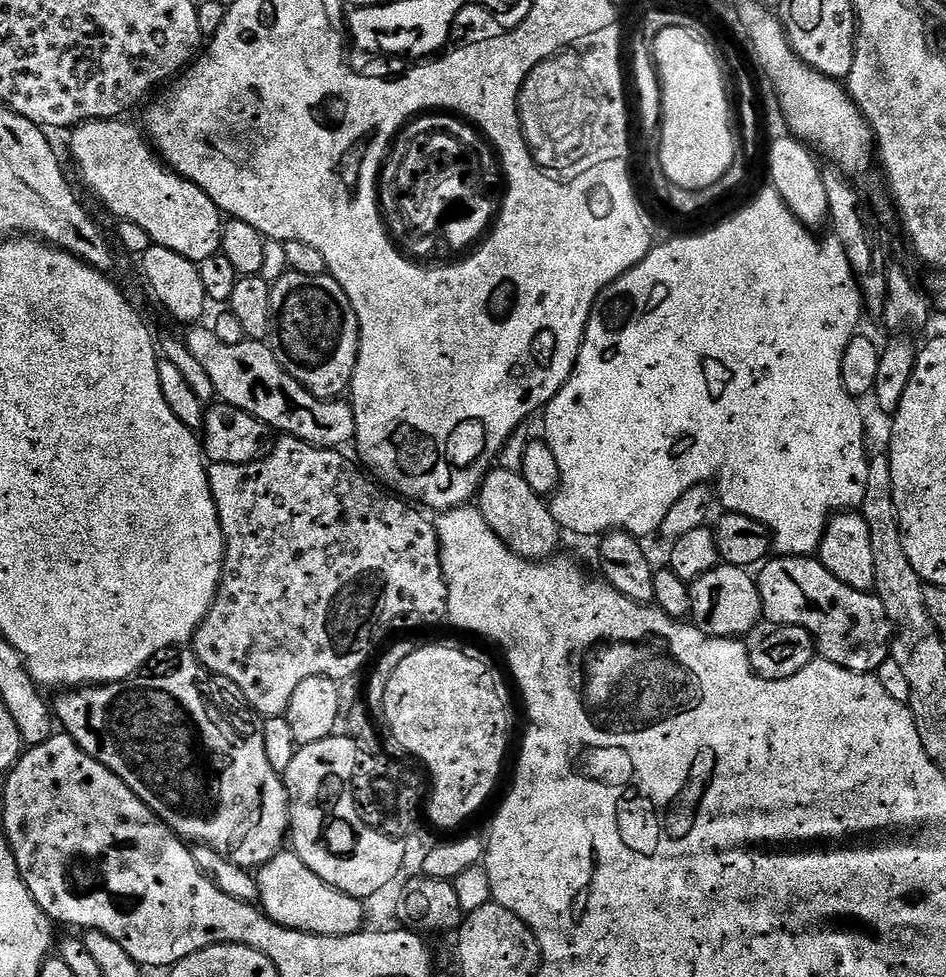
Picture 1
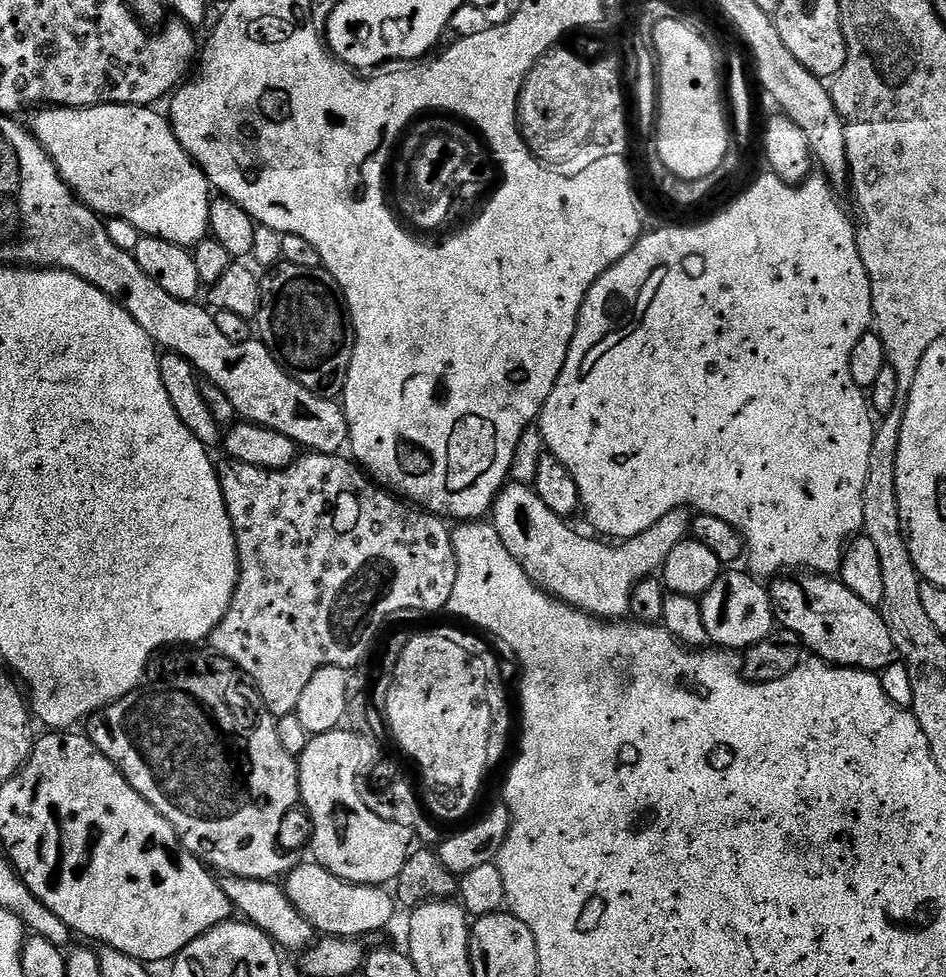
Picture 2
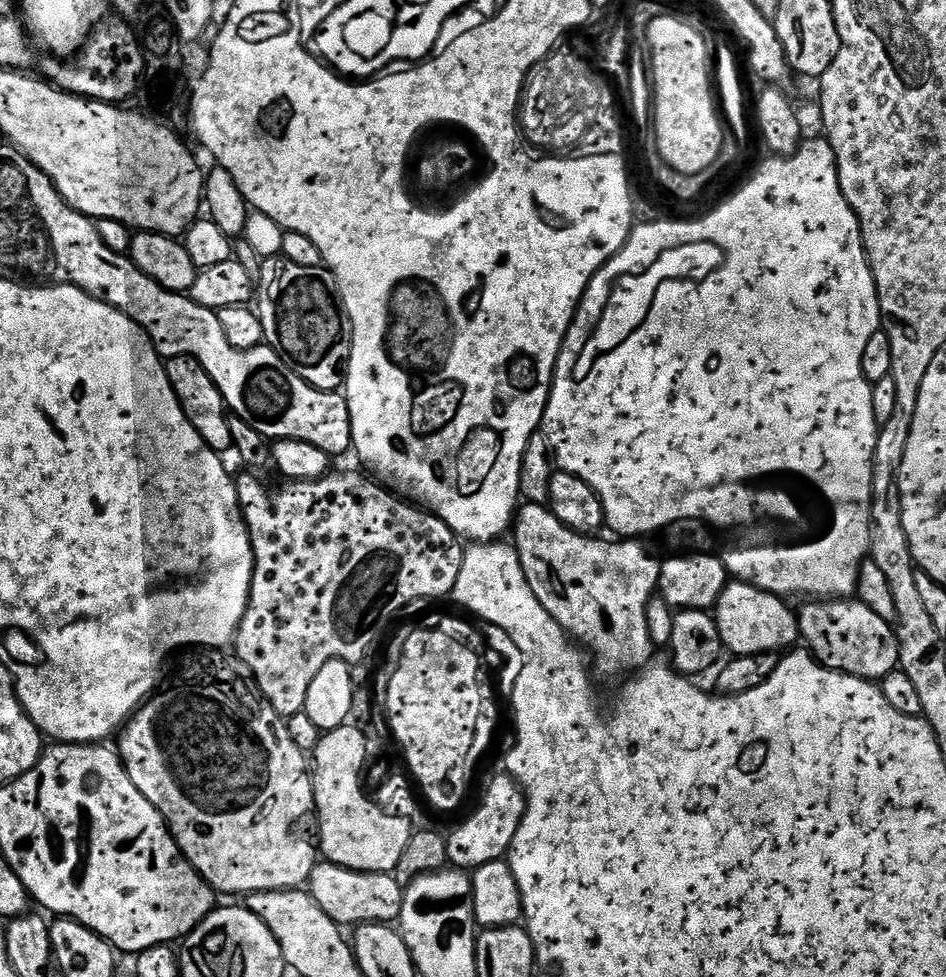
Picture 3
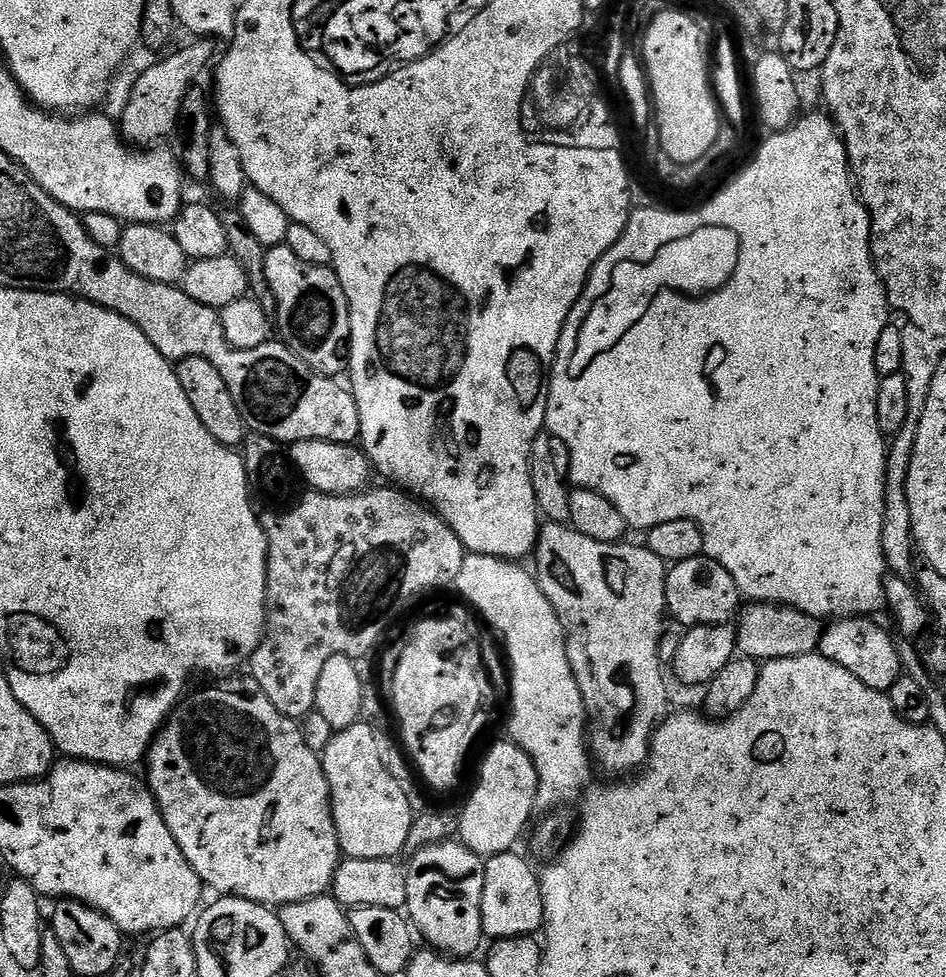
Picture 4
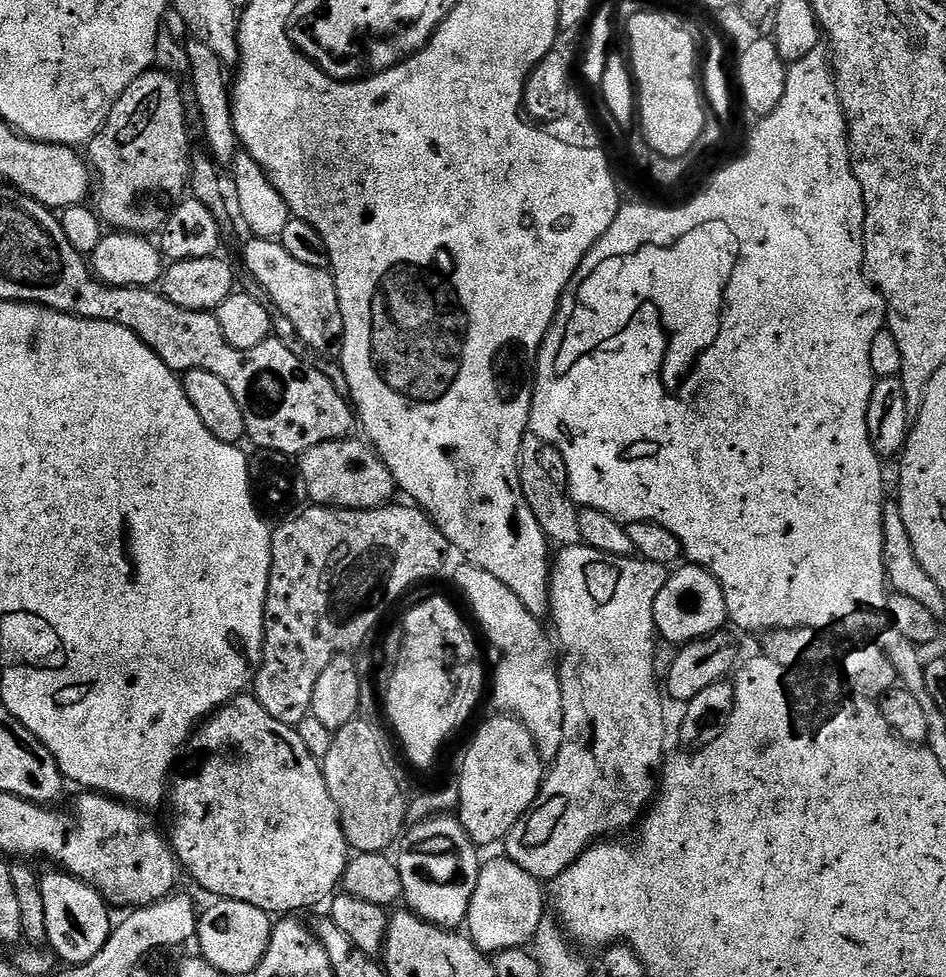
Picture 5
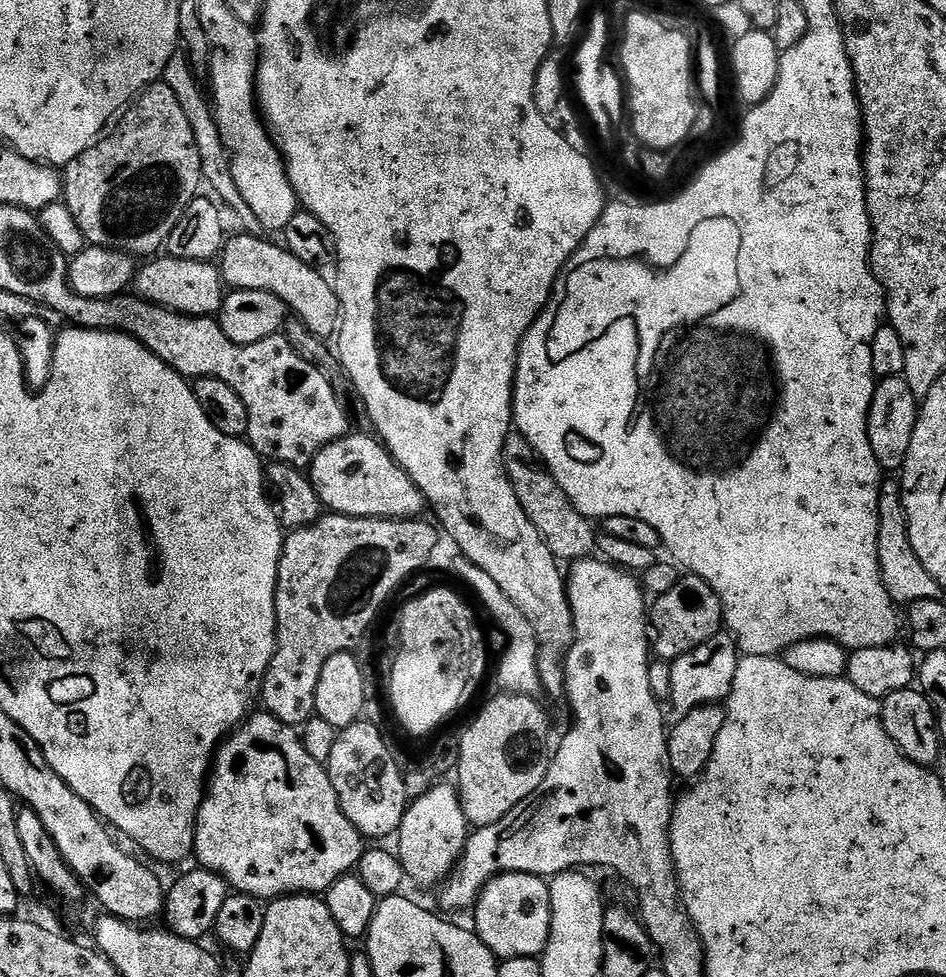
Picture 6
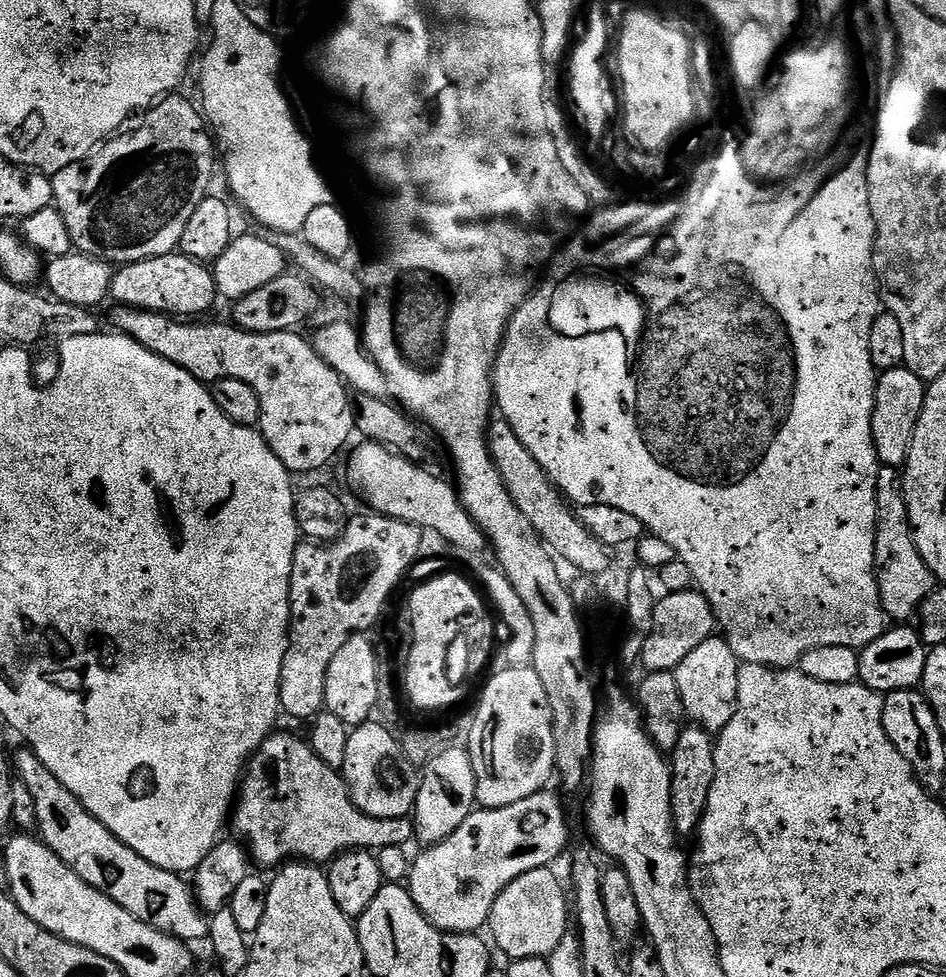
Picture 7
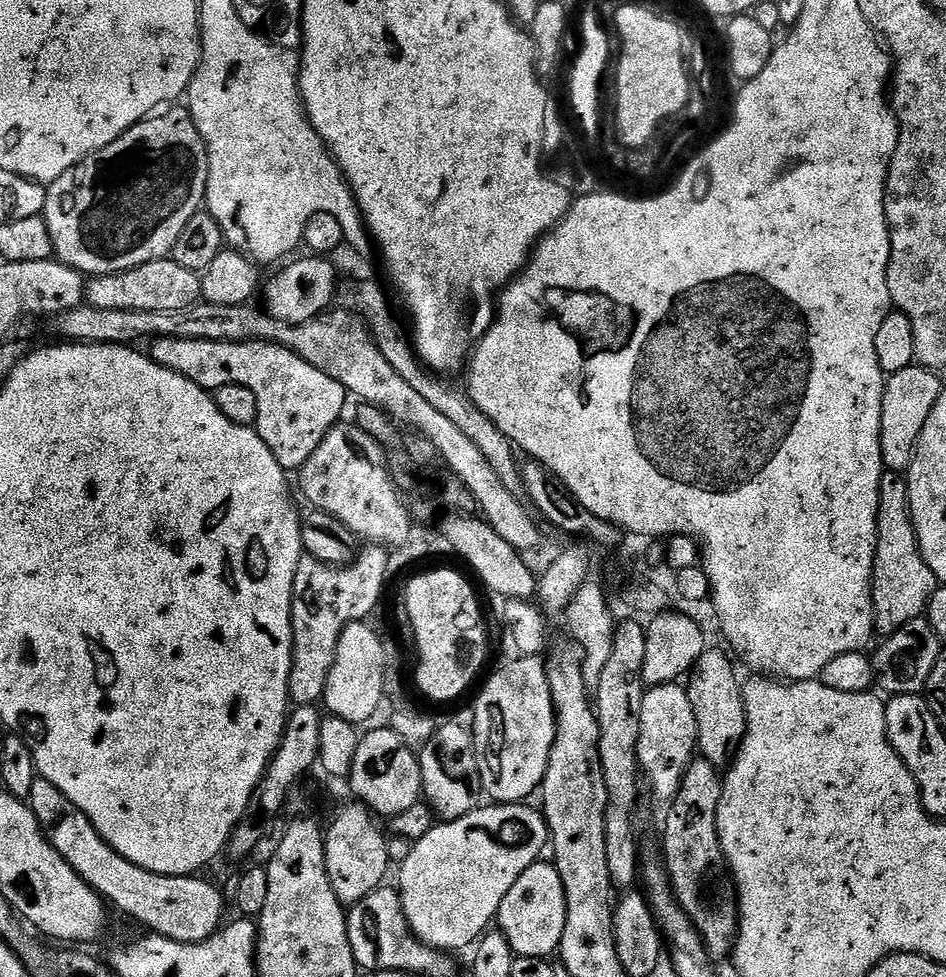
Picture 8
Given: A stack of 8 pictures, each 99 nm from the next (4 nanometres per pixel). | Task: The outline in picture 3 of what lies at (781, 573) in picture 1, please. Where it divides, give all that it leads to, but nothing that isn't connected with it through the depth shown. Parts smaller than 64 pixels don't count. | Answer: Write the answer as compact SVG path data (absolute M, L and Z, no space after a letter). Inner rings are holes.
M859 598L842 600L813 599L804 609L799 609L800 640L805 644L807 651L816 657L816 661L832 669L833 672L845 672L863 680L873 682L883 681L885 676L897 671L900 662L900 644L896 641L896 629L891 623L884 621L874 614L874 610L864 604Z

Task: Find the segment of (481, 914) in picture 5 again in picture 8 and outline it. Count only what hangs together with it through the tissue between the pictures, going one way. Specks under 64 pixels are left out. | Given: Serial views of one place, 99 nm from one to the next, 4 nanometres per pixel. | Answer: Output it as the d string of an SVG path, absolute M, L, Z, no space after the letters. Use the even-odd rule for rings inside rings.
M544 863L531 864L518 878L518 882L510 886L506 898L502 898L498 928L510 942L516 956L548 958L551 952L553 955L560 951L568 913L566 894L555 863Z

